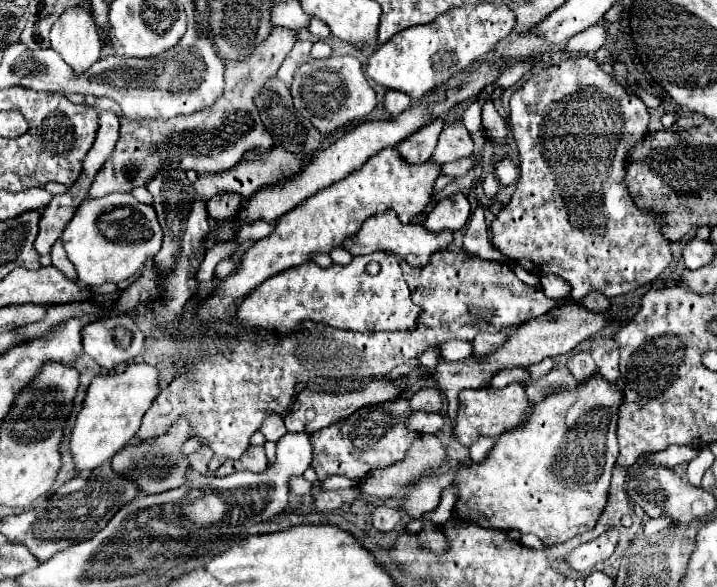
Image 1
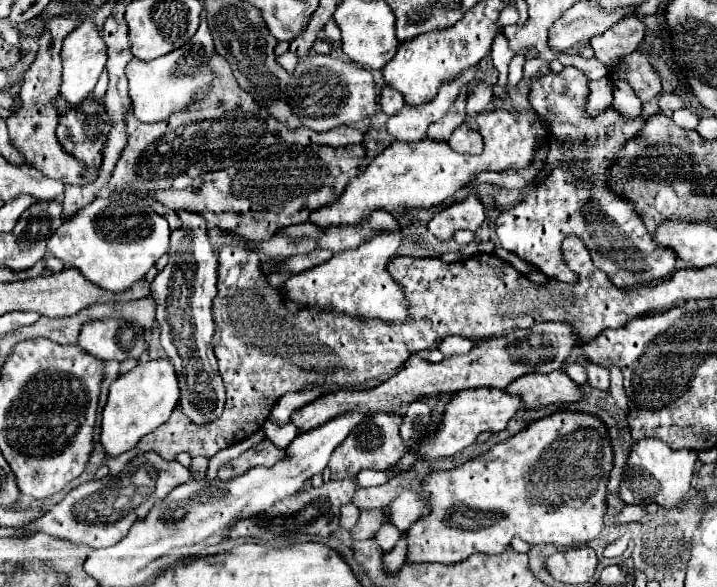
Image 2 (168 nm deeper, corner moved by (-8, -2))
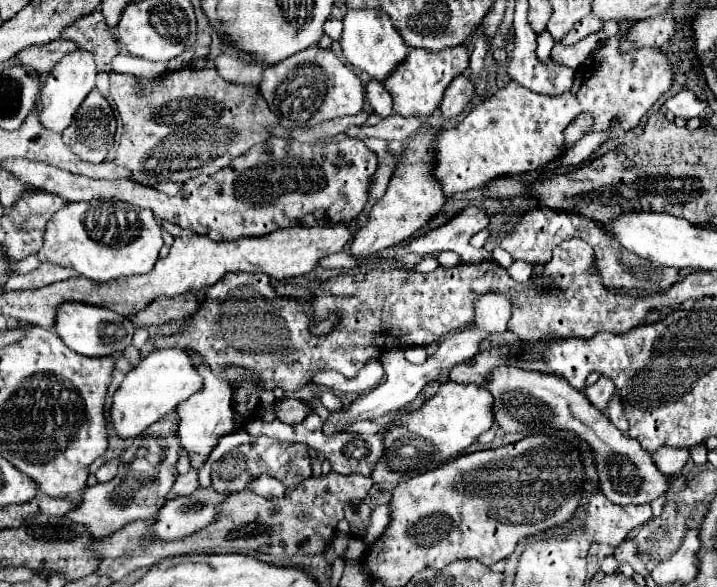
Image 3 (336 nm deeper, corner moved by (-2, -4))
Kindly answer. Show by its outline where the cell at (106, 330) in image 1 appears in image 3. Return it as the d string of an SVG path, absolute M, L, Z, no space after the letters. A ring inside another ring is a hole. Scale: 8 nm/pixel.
M65 301L57 309L57 319L55 319L55 331L61 337L61 341L73 349L79 355L87 357L107 357L107 355L119 355L127 345L131 345L133 333L137 327L123 315L105 309L105 307L95 307L79 301Z

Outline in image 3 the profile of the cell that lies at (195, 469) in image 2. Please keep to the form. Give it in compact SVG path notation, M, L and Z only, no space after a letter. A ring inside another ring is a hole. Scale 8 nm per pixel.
M191 469L189 473L177 477L171 493L173 493L173 495L189 495L189 493L193 493L197 487L199 487L199 479L197 479L197 473Z

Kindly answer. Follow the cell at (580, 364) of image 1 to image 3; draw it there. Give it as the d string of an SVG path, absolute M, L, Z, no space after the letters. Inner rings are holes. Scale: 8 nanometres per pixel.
M599 377L597 383L593 383L593 385L589 385L589 387L585 389L587 399L589 399L599 411L603 411L603 409L607 407L607 403L609 403L609 399L611 399L613 393L615 393L615 383L613 383L609 377Z

